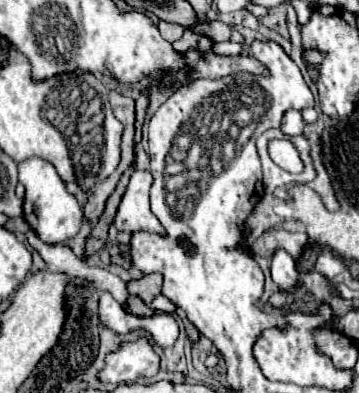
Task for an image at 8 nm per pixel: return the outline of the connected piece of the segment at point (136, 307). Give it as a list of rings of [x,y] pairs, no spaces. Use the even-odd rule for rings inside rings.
[[[129,295],[126,300],[131,312],[137,316],[149,316],[149,307],[138,297]]]

